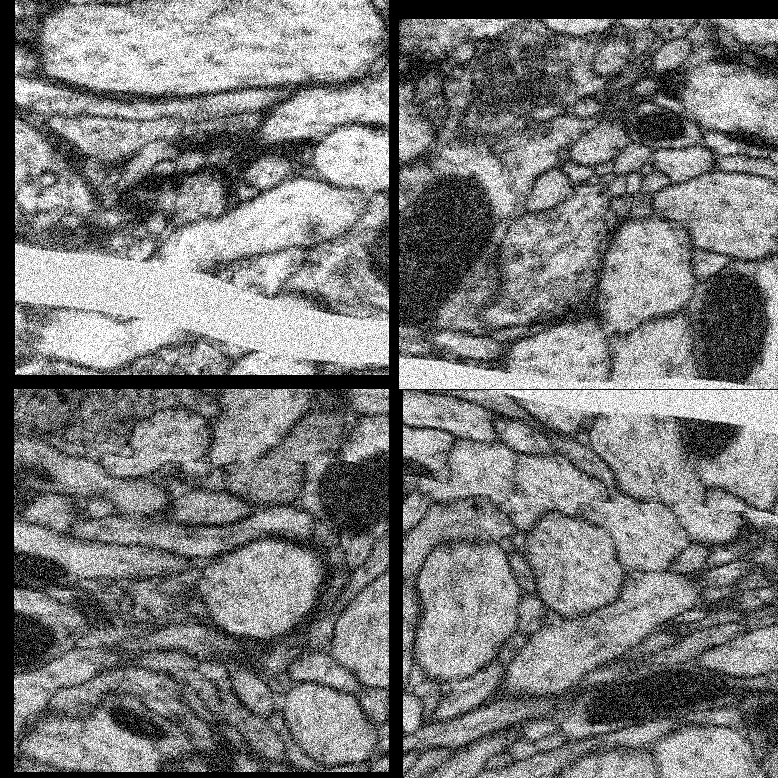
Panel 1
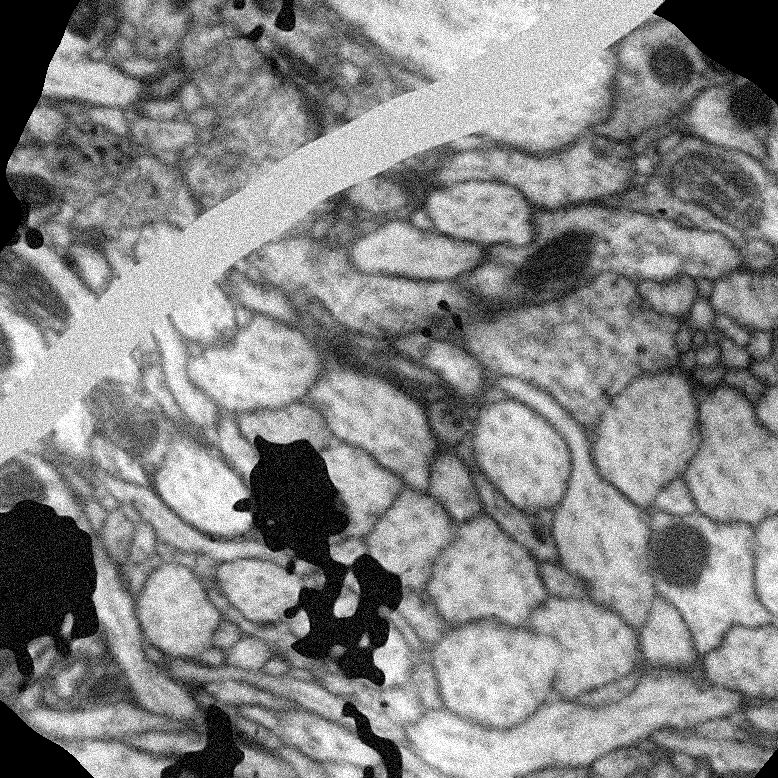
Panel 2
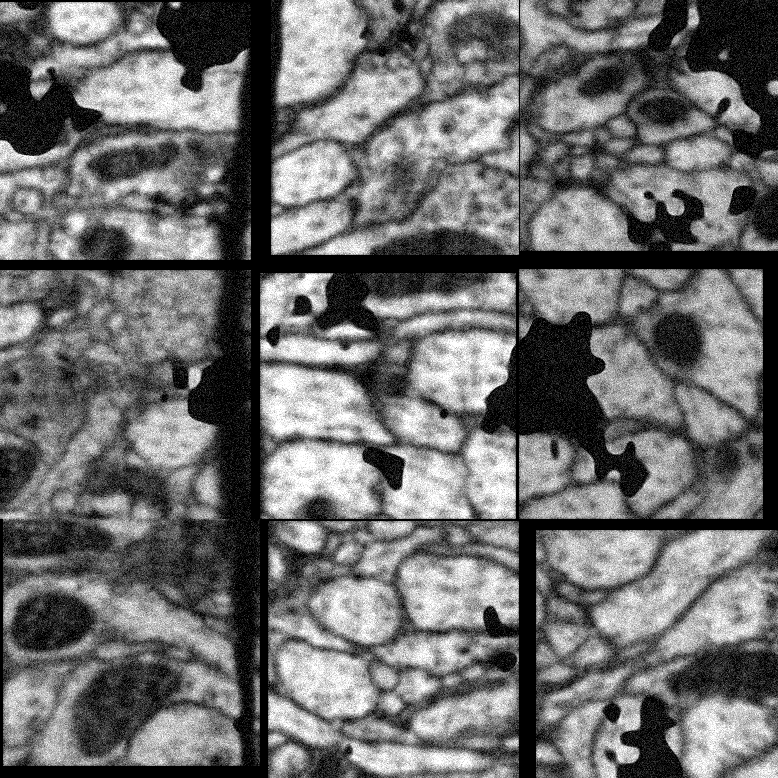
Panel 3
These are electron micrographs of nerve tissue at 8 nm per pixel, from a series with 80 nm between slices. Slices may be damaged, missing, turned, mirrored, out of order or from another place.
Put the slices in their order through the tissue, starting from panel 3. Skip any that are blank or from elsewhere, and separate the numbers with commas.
3, 2, 1

